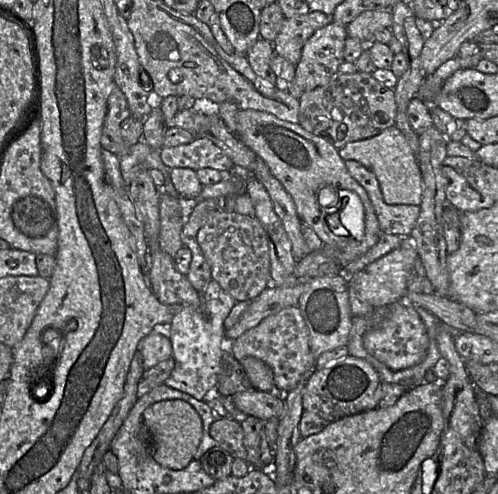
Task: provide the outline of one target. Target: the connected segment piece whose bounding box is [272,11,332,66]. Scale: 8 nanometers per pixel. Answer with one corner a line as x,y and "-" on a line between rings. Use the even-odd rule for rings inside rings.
321,11
285,18
281,30
272,42
275,52
296,66
306,41
317,29
328,25
331,20
331,16

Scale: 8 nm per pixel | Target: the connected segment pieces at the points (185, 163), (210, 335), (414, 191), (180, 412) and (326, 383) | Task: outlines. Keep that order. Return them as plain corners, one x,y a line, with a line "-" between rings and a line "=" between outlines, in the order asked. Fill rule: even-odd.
196,137
188,144
175,147
162,147
160,156
169,168
190,168
199,170
212,168
223,175
233,174
235,165
218,146
206,137
=
221,289
217,298
203,301
201,310
183,307
160,331
169,337
173,348
174,370
165,381
166,386
202,401
208,401
216,394
222,357
228,350
224,320
235,304
236,300
=
395,125
374,137
349,142
338,152
344,161
357,161
375,174
386,203
420,206
423,182
419,164
403,133
=
165,400
152,404
142,415
143,432
149,438
150,455
172,470
184,469
194,458
203,436
203,423
193,406
183,400
=
350,356
315,368
306,381
302,395
303,413
299,423
302,437
321,432
327,425
343,417
377,407
380,378
375,368
366,360

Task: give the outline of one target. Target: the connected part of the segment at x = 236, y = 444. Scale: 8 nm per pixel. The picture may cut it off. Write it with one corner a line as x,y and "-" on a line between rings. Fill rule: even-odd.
219,417
211,424
209,434
218,446
228,451
234,458
246,461
248,452
244,444
240,419

